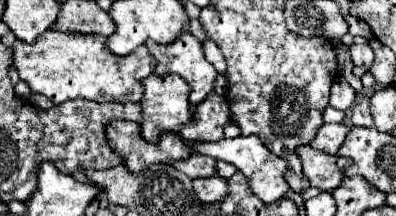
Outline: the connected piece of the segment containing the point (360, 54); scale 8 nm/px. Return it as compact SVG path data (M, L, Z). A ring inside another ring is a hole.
M367 43L365 45L351 45L349 51L351 51L351 59L353 59L355 65L361 65L365 69L371 67L371 61L375 59L375 53Z

